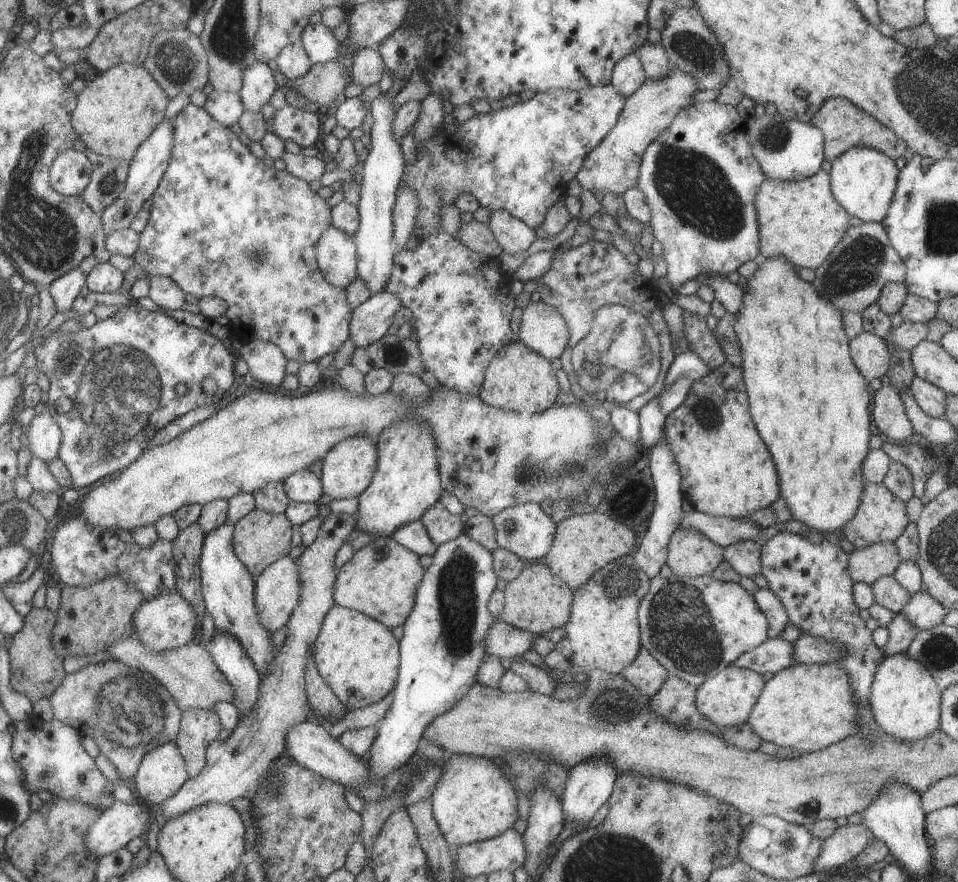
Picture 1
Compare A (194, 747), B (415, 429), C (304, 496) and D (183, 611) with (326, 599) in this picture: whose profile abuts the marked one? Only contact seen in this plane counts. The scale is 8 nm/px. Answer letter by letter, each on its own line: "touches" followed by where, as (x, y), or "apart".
A: touches (204, 760)
B: touches (354, 521)
C: apart
D: apart

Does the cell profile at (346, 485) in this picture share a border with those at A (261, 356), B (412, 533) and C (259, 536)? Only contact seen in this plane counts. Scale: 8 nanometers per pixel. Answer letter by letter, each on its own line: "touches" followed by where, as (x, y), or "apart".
A: apart
B: apart
C: apart

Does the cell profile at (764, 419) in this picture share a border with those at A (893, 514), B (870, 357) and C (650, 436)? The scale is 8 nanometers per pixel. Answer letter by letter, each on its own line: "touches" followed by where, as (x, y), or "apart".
A: touches (855, 509)
B: touches (853, 364)
C: apart

